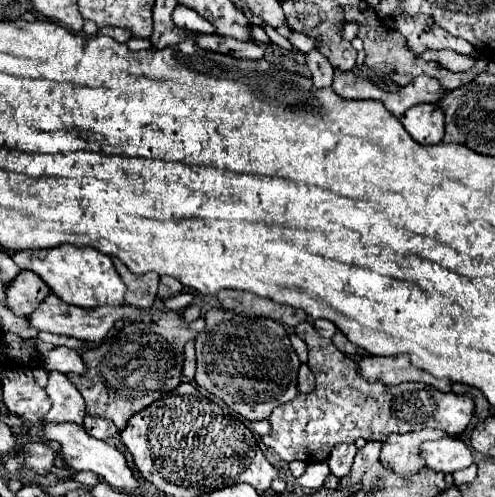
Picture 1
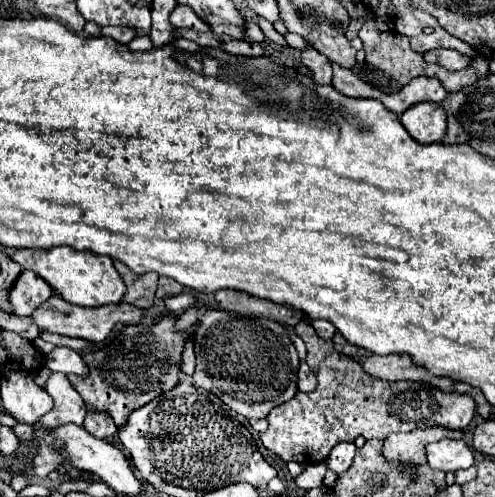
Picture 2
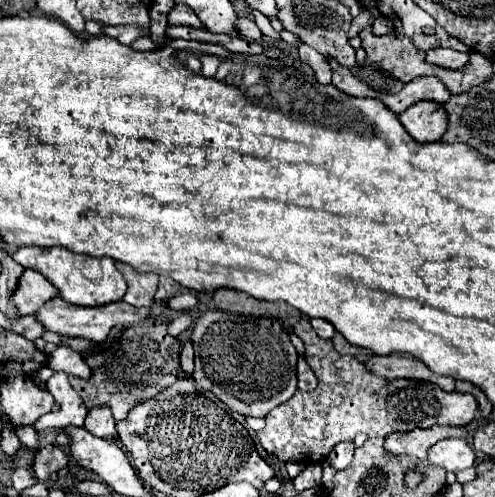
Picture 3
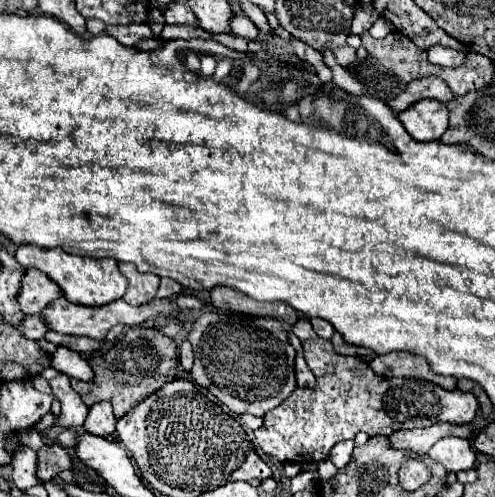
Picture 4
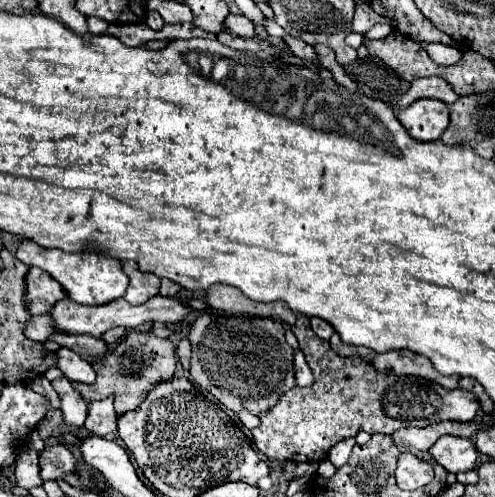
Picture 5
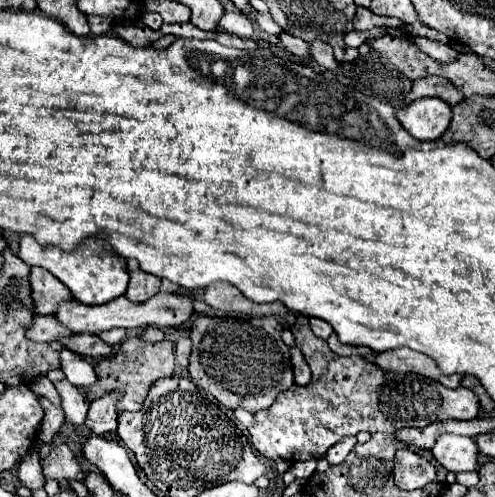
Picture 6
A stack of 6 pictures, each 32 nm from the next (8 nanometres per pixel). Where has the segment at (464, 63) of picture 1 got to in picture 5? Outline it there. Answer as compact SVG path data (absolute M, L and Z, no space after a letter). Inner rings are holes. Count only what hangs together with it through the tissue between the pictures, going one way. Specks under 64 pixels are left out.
M420 44L420 48L424 48L428 52L428 56L436 62L436 64L442 64L442 66L450 66L450 64L456 64L460 62L462 58L462 52L458 48L452 48L452 46L442 46L442 44Z

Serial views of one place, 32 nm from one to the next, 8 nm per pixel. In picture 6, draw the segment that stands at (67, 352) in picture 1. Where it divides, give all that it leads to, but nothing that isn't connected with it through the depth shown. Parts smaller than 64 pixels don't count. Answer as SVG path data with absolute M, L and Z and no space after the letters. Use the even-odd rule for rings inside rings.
M62 350L62 372L66 374L66 380L74 386L92 386L96 382L96 372L90 362L86 362L82 356Z

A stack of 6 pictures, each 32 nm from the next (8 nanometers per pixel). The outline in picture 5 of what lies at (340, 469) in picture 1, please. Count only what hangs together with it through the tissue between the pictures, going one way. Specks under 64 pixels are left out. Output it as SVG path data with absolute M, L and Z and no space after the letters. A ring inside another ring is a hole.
M356 438L340 440L338 444L334 444L334 446L332 446L332 450L328 452L328 456L326 456L326 458L328 458L334 466L342 466L342 464L346 464L346 462L348 462L348 456L350 456L350 452L352 452L354 444L356 444Z

